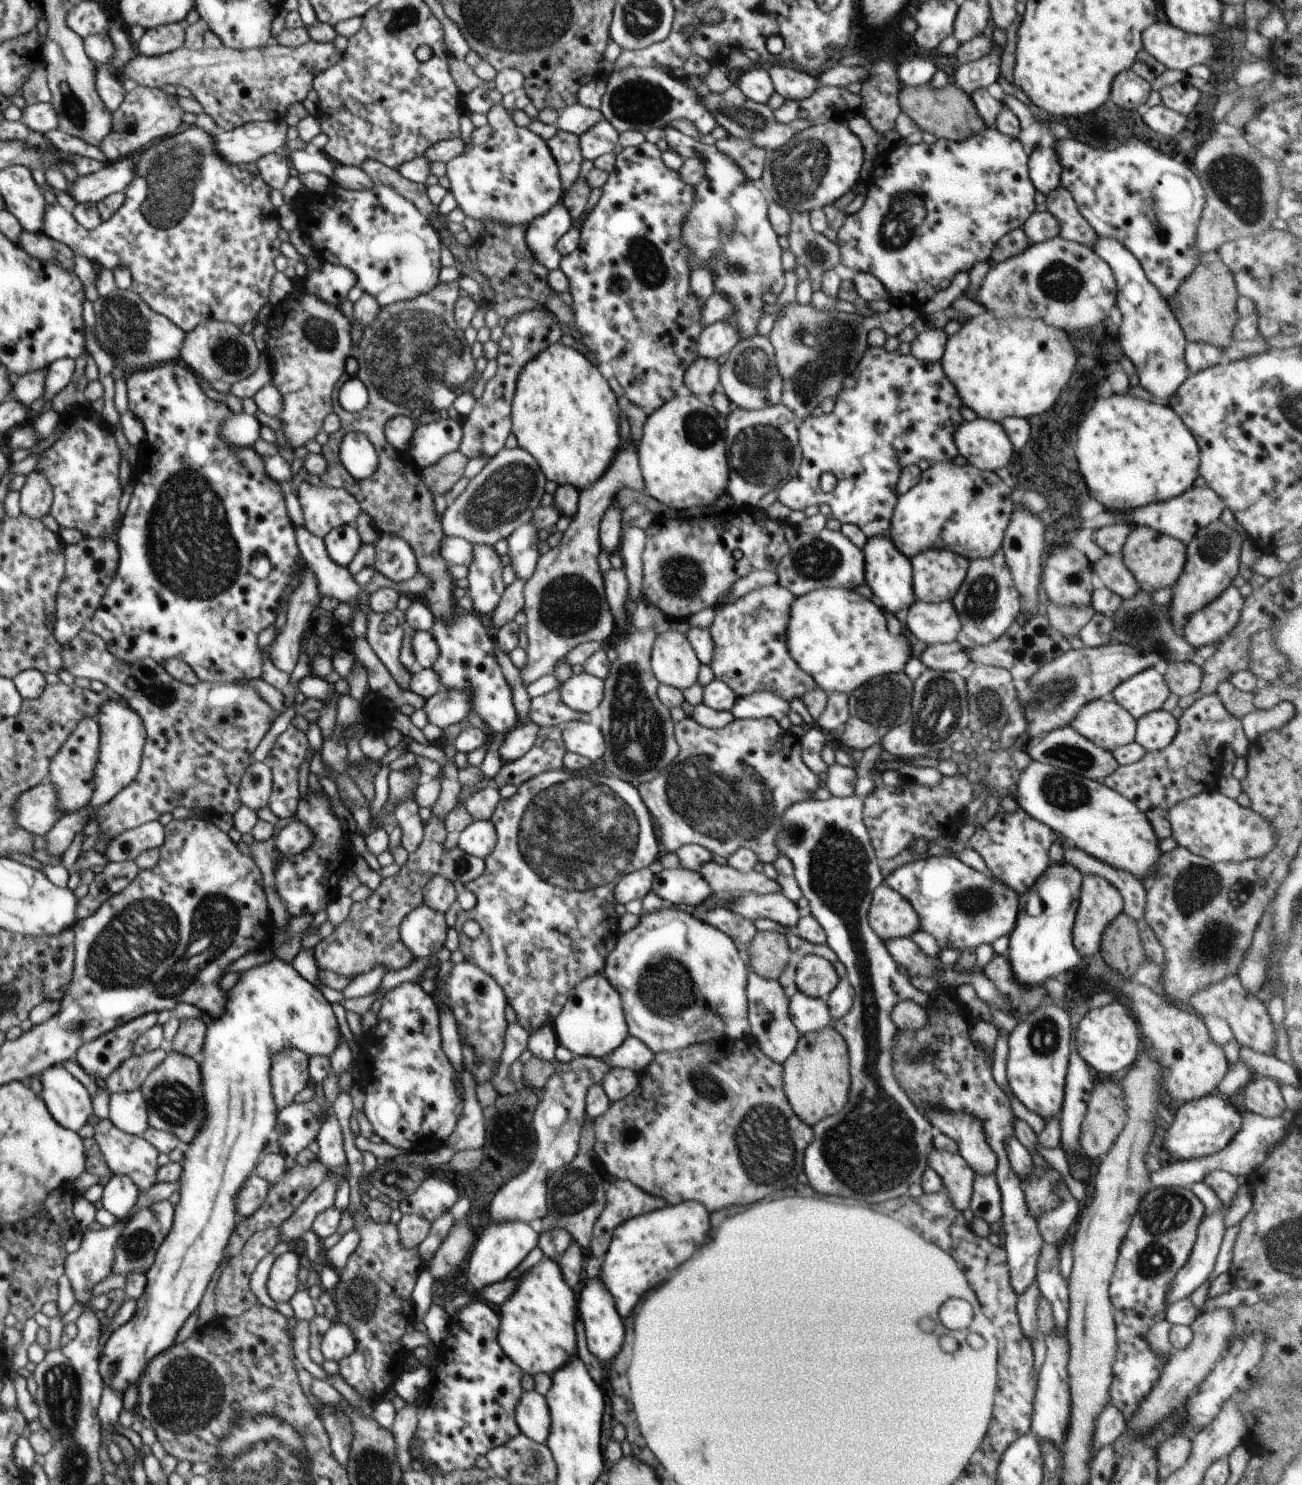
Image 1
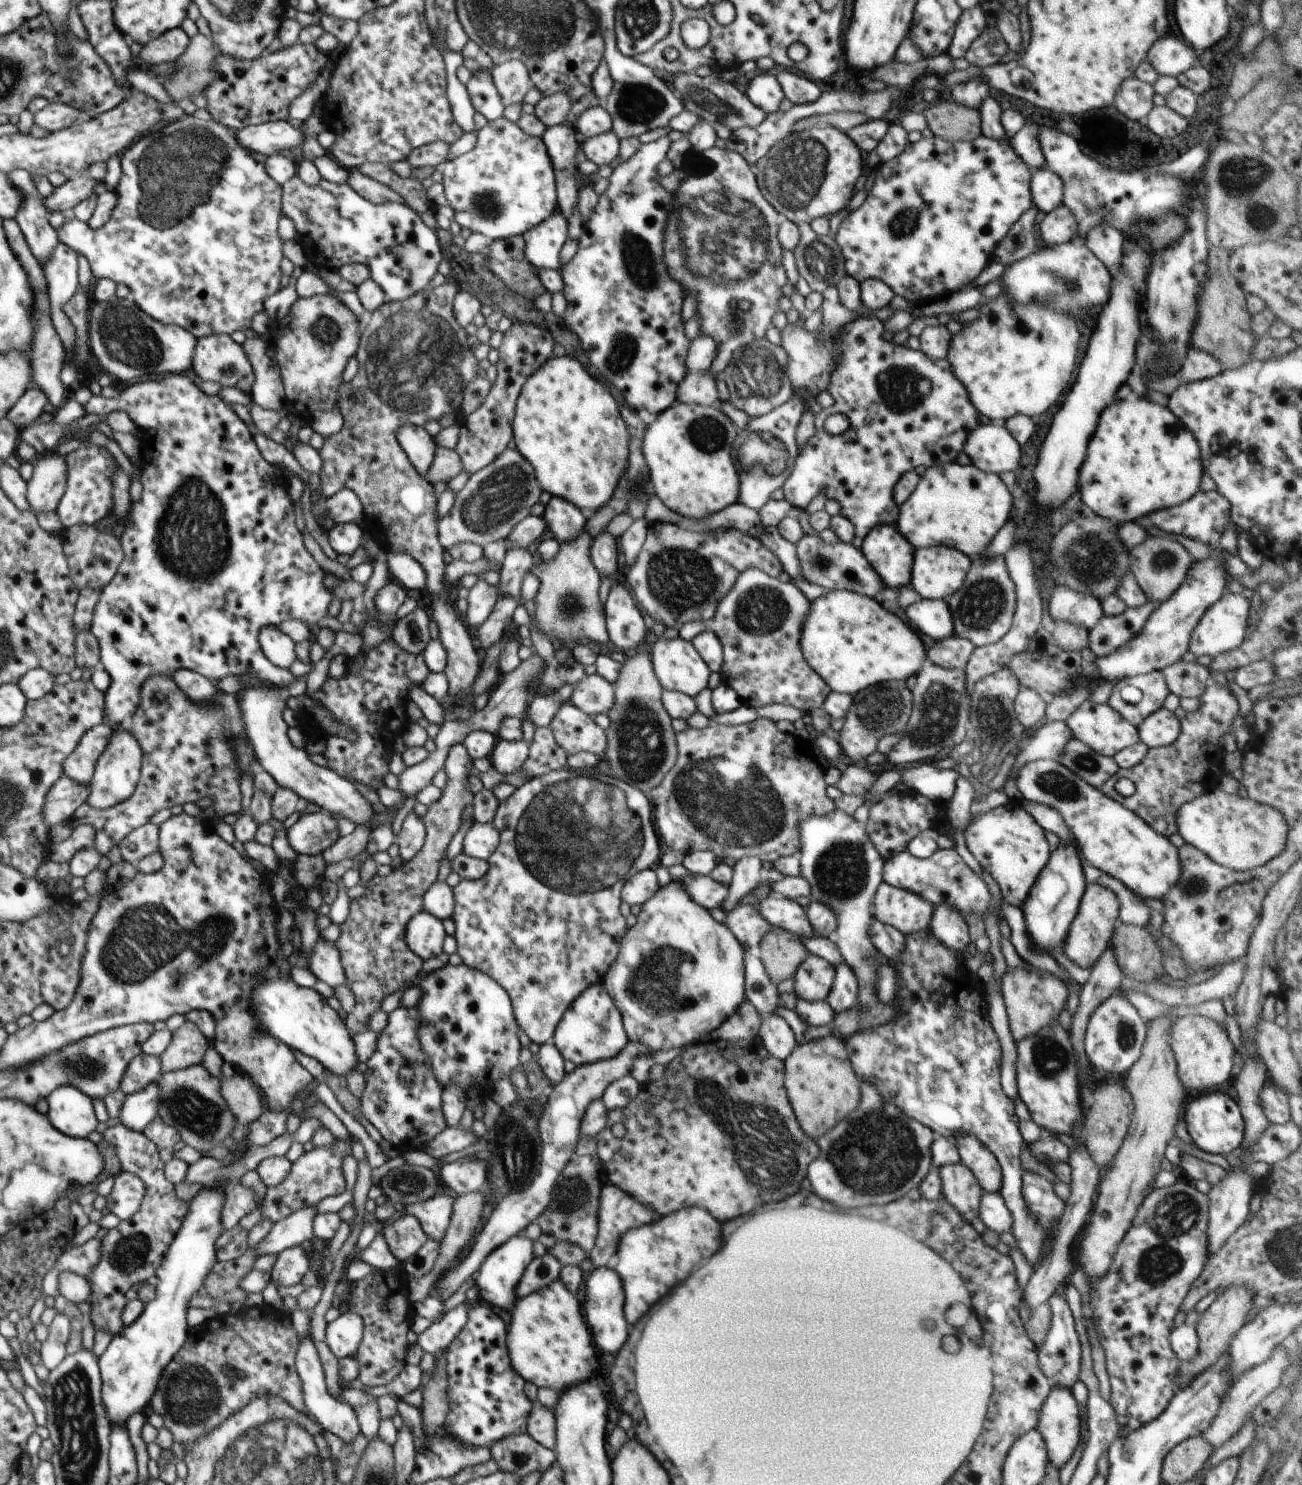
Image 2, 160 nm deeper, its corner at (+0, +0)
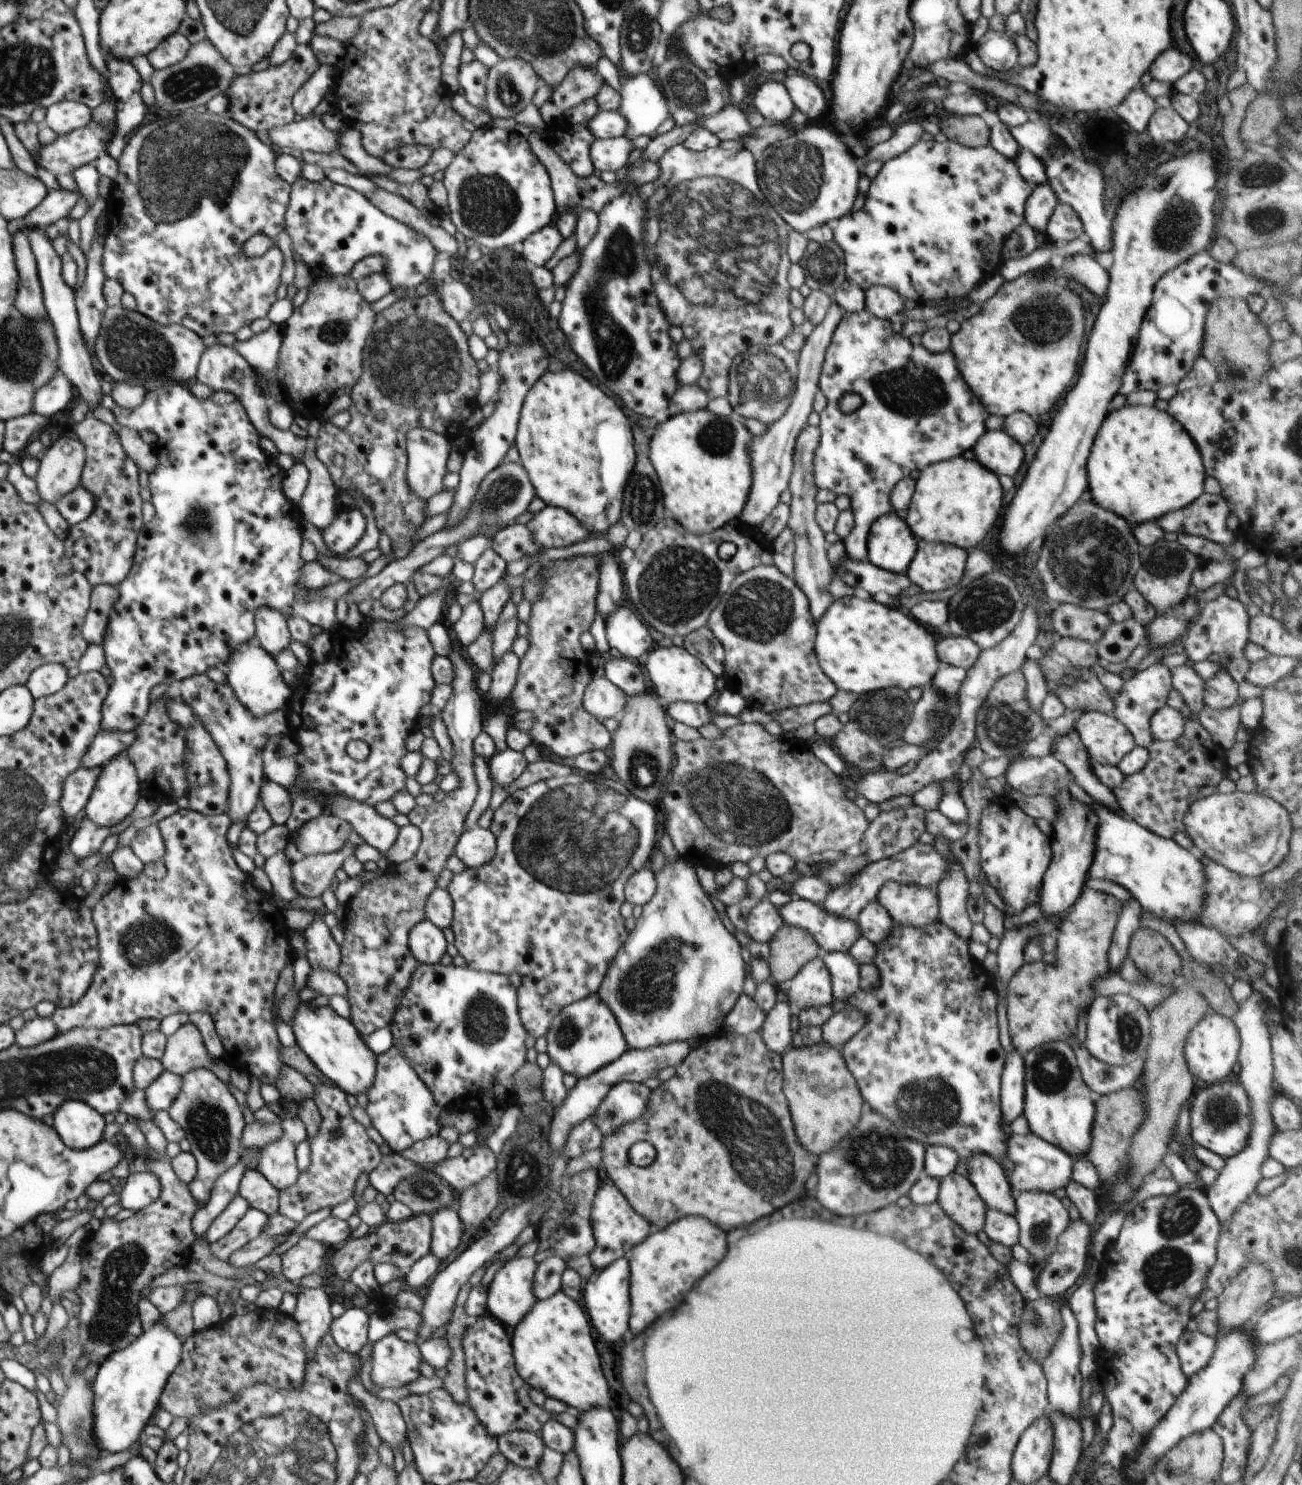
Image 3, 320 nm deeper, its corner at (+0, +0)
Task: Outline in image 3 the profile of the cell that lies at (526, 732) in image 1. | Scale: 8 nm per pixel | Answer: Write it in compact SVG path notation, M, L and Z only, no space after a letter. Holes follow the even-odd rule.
M510 748L504 752L497 752L487 762L491 772L491 780L500 786L509 788L528 766L524 755Z

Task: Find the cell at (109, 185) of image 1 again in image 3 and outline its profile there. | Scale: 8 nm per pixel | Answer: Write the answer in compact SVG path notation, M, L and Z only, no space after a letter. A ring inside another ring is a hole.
M62 188L50 190L42 204L25 218L23 230L36 229L43 232L50 224L68 217L80 195Z

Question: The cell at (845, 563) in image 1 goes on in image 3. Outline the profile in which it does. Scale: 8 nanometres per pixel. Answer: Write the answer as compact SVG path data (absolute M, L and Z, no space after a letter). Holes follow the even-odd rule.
M848 556L840 561L842 566L835 570L848 586L866 590L872 596L876 592L886 592L890 596L899 596L902 590L906 590L913 582L906 573L893 573L877 567L870 561L853 561Z

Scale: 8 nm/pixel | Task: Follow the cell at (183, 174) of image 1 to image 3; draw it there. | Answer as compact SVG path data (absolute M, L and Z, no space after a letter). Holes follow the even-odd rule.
M195 110L184 111L181 114L153 113L146 122L128 136L122 155L118 159L119 173L112 180L113 188L107 199L105 243L101 265L105 275L110 279L120 281L126 293L130 293L137 302L136 311L158 324L185 326L196 333L207 346L215 343L216 334L227 332L235 334L242 327L249 327L256 318L266 318L270 307L277 301L276 290L280 286L280 273L284 266L282 251L274 246L261 257L248 258L241 252L240 246L254 235L266 235L271 238L285 230L285 214L290 202L291 185L288 184L275 169L275 160L278 153L272 147L264 144L256 132L241 125L231 116L225 117L211 113L209 110L200 113Z

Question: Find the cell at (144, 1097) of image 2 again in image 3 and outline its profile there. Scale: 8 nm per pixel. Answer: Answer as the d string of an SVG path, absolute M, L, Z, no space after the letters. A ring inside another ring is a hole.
M166 1071L145 1089L147 1103L154 1112L167 1110L172 1106L175 1098L180 1094L182 1088L181 1075Z

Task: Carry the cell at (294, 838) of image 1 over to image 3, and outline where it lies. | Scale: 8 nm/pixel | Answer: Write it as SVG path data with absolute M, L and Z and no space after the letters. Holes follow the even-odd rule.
M322 815L300 827L290 840L297 850L308 855L325 855L338 852L349 843L348 836L353 826L336 815Z

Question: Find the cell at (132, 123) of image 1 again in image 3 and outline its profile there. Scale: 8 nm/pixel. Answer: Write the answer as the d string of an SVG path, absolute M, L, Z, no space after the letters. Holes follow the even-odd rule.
M93 119L82 128L74 129L59 137L38 152L38 164L56 177L61 174L72 175L82 165L94 163L115 134L115 124L104 127Z

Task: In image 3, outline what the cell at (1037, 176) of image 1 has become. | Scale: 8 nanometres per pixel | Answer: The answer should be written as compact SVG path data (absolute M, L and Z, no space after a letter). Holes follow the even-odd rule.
M1048 184L1038 185L1030 193L1025 204L1025 221L1037 232L1045 234L1048 221L1054 207L1059 203L1052 187Z

